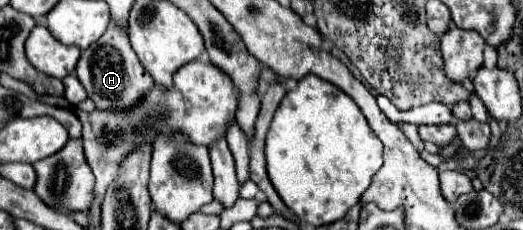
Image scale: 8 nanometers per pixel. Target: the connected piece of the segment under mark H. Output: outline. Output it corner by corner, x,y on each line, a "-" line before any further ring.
114,19
110,21
106,33
86,51
82,51
82,57
76,65
76,75
84,85
88,97
96,103
96,107
106,109
130,107
130,103
136,103
138,97
148,91
150,83
154,83
150,73
142,67
138,55
134,53
128,33

